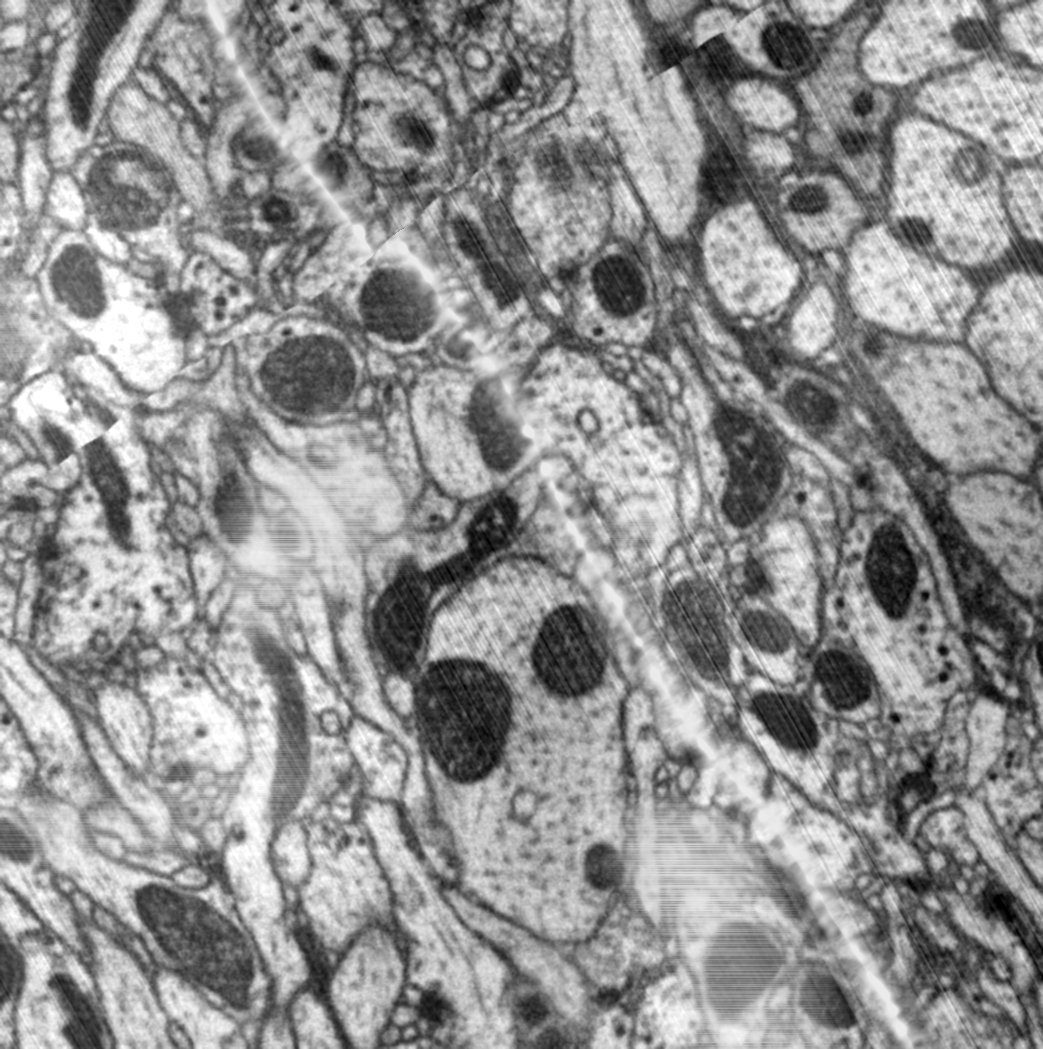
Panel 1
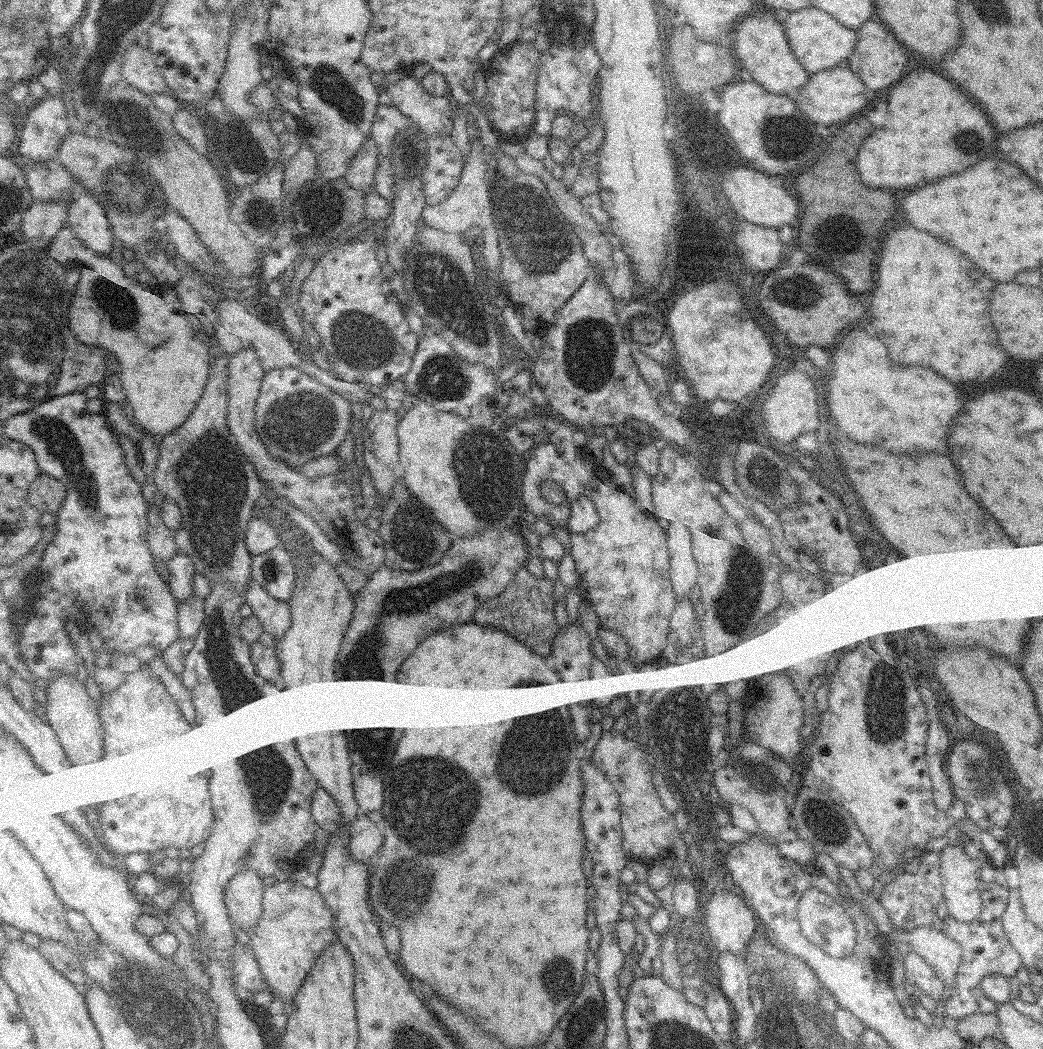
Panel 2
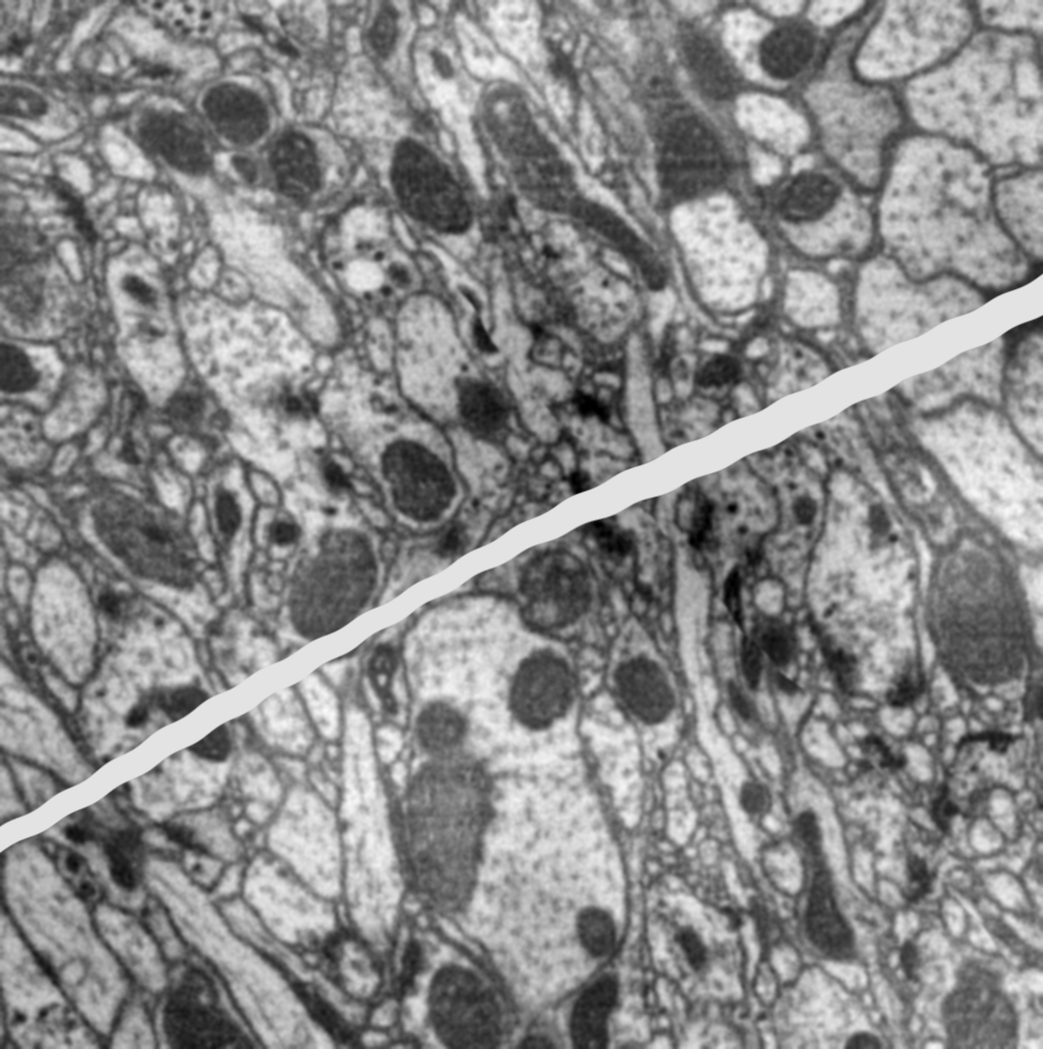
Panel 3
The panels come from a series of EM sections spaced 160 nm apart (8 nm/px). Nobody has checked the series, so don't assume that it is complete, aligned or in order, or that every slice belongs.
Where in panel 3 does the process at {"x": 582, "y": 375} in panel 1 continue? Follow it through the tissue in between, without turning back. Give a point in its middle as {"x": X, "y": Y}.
{"x": 631, "y": 513}

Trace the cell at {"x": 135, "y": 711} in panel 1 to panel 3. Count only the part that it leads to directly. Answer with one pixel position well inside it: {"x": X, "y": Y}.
{"x": 66, "y": 624}

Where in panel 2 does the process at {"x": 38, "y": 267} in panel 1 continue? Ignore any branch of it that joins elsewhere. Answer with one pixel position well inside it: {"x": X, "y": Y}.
{"x": 44, "y": 222}

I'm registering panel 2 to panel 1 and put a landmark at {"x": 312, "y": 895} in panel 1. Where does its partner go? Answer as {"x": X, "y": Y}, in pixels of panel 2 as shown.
{"x": 269, "y": 966}

